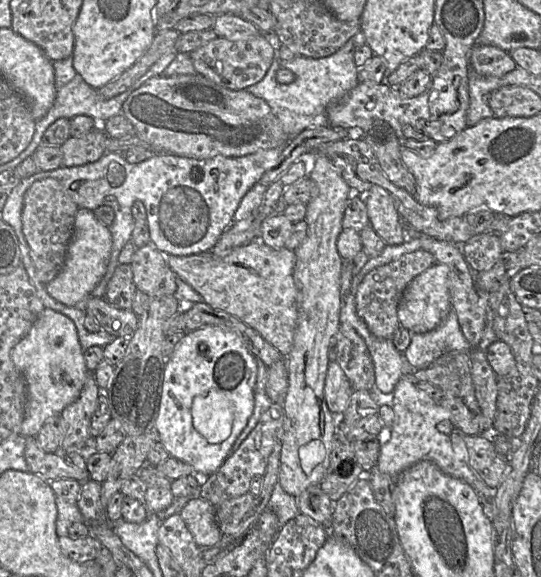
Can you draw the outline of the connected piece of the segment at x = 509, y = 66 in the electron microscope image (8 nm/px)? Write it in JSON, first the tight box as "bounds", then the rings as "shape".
{"bounds":[469,44,516,77],"shape":[[[477,44],[469,55],[469,69],[484,77],[501,77],[515,70],[516,62],[510,53],[495,46]]]}

